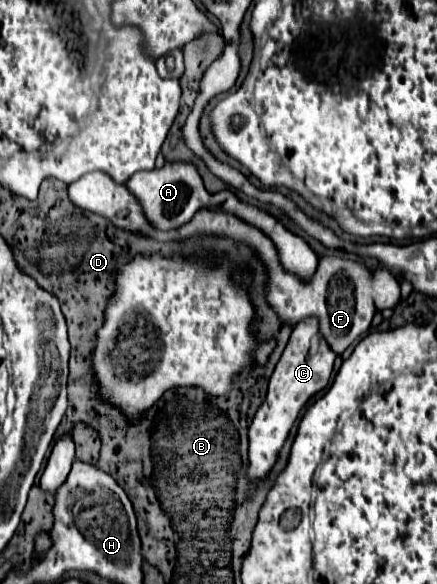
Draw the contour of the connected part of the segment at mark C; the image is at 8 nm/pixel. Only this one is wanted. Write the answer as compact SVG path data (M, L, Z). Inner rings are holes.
M313 318L303 320L291 332L291 338L283 350L283 356L271 374L267 396L249 426L247 478L249 478L253 490L257 488L253 480L267 478L271 474L273 466L277 464L279 452L287 442L289 432L291 432L301 408L309 402L311 396L315 396L319 390L323 390L329 384L335 358L337 356L331 352L331 348L327 346L327 342L321 338L321 334L317 330L317 320L313 320Z

